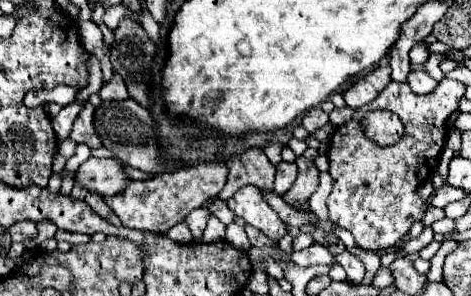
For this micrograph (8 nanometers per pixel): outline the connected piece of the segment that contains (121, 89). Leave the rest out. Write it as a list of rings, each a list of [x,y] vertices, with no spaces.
[[[114,73],[114,77],[102,85],[98,95],[102,97],[102,101],[114,101],[114,99],[128,99],[130,97],[126,91],[126,85],[124,85],[122,77],[118,77],[118,73]]]

